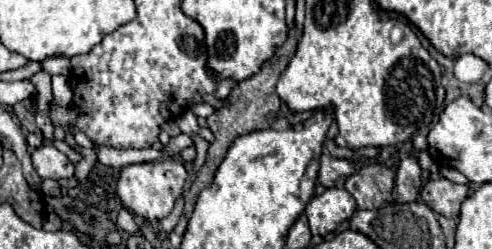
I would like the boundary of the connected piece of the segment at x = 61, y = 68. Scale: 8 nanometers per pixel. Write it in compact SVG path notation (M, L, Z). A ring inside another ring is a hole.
M56 56L47 58L42 62L42 68L48 72L51 76L54 75L65 75L70 76L71 64L70 59L63 56Z

